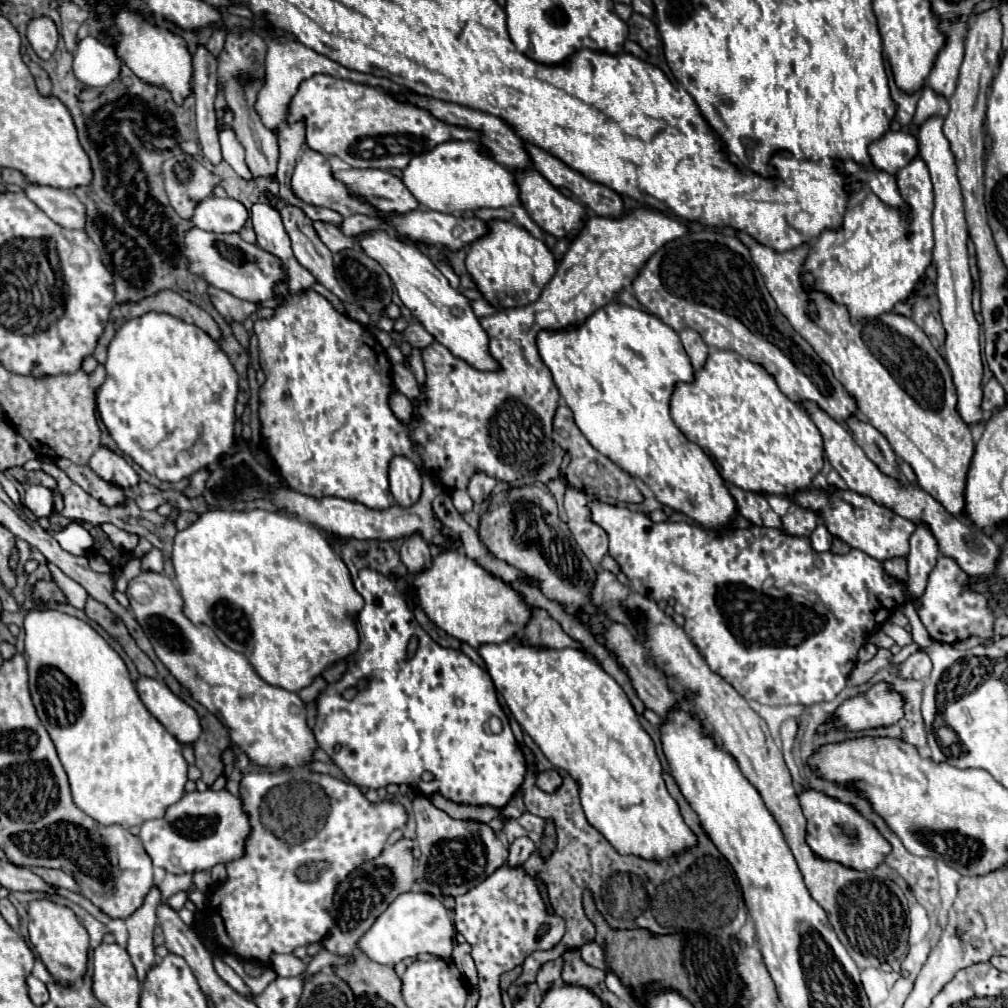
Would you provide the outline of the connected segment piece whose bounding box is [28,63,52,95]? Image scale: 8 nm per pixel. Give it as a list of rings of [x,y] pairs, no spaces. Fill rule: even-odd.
[[[30,63],[28,67],[30,67],[30,73],[32,73],[32,75],[34,75],[34,79],[36,79],[36,87],[38,87],[38,91],[40,91],[42,95],[50,95],[52,83],[50,83],[48,73],[46,73],[40,65],[36,65],[36,63]]]

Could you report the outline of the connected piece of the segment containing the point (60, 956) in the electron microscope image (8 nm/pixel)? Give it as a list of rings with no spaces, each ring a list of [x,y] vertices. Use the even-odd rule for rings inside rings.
[[[40,899],[28,903],[28,917],[30,917],[28,923],[30,941],[36,947],[48,973],[60,985],[74,985],[76,981],[80,981],[86,973],[86,963],[88,963],[88,931],[76,919],[72,909],[56,905],[50,899]]]

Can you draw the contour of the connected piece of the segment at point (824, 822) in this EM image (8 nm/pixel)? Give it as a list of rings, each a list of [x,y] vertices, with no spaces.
[[[812,789],[800,793],[798,797],[800,797],[804,817],[808,819],[806,843],[812,847],[812,851],[818,857],[838,861],[838,863],[858,869],[858,871],[872,871],[890,853],[890,845],[886,843],[886,839],[882,839],[882,835],[878,835],[876,827],[872,823],[868,823],[850,805],[844,805],[844,803],[840,803],[828,795],[822,795],[818,791],[812,791]]]

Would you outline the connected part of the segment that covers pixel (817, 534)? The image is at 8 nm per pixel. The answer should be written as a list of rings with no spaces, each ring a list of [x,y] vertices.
[[[818,523],[818,527],[812,533],[812,547],[816,551],[828,551],[830,543],[832,543],[832,535],[828,533],[828,529],[826,529],[824,523]]]

